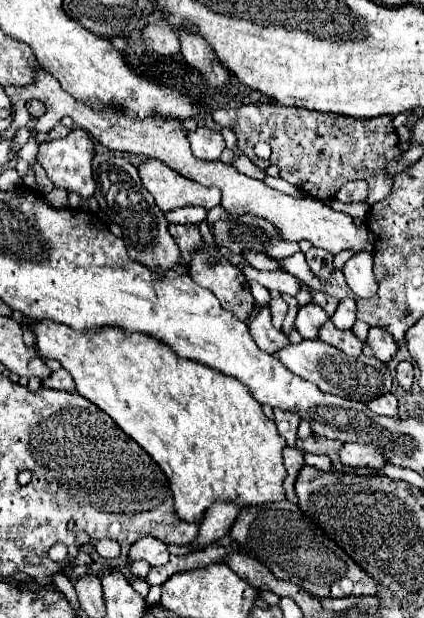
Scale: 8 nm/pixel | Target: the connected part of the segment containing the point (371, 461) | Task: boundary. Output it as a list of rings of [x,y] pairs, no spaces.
[[[345,443],[339,449],[339,461],[349,467],[383,467],[385,459],[377,447],[361,443]]]

